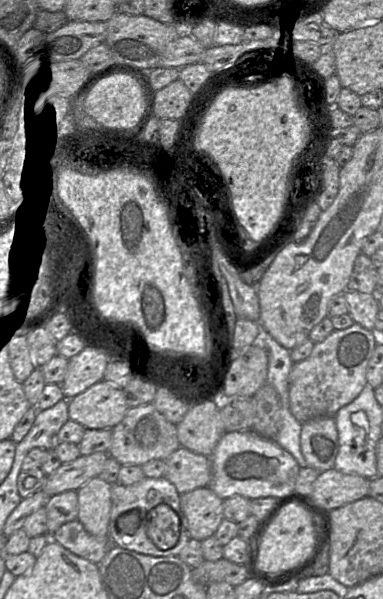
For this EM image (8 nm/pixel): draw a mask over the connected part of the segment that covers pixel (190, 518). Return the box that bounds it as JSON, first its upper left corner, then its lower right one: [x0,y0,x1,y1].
[180,487,224,541]

